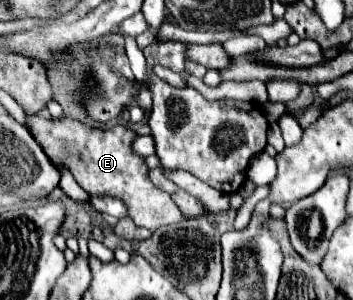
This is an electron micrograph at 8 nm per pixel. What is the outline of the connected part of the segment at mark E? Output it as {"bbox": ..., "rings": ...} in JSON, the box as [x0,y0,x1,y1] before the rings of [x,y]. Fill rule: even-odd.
{"bbox":[28,115,188,233],"rings":[[[28,115],[28,123],[30,123],[34,139],[42,145],[44,153],[50,157],[52,163],[66,165],[70,169],[70,173],[74,175],[76,183],[88,195],[106,193],[106,195],[114,195],[114,197],[122,199],[130,217],[140,227],[146,227],[154,233],[162,225],[176,225],[176,223],[188,219],[178,209],[178,205],[172,201],[170,195],[166,195],[164,191],[160,191],[158,187],[154,187],[150,183],[148,167],[146,167],[144,159],[134,155],[134,151],[130,151],[130,143],[136,135],[132,129],[116,125],[112,129],[100,131],[100,129],[88,127],[88,125],[68,119],[68,117],[64,117],[60,121],[52,121],[52,119],[48,121],[48,119],[40,119],[36,115],[34,117]]]}

